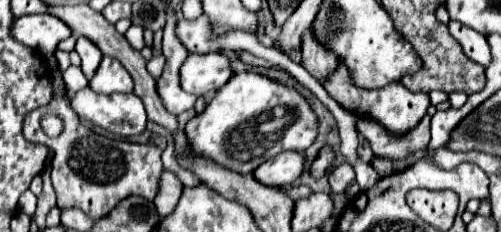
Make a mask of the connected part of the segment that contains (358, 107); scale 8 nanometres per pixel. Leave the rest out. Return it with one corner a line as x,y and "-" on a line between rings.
338,62
336,70
328,76
328,80
324,80
324,88
326,92
342,106
346,108
348,112
352,114
364,114
366,118
372,118
376,120
378,124
382,124
392,136
404,136
406,132
410,132
412,128
418,126
418,122
424,118
428,106
430,106
430,98
428,94
414,94
410,92
406,86
402,86
400,82
394,82
394,84
388,84
384,88
378,88
378,90
364,90
364,88
358,88
354,82
352,82
352,74
350,70
344,66
344,62

